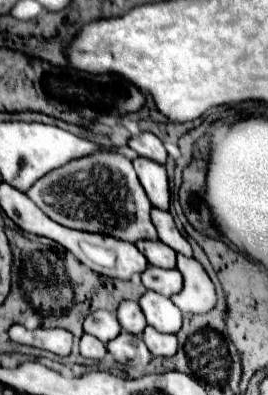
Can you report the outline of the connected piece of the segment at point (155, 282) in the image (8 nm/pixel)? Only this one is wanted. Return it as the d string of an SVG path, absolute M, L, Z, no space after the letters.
M148 265L148 269L142 273L142 283L150 291L156 291L164 297L172 297L182 289L182 275L178 269L168 271Z

